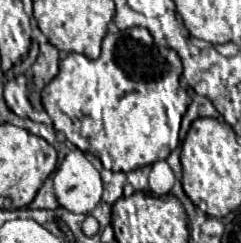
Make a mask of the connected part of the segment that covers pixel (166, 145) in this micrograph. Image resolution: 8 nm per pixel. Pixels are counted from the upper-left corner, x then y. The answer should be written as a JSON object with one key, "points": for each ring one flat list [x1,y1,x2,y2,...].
{"points":[[134,27,120,33,108,33,104,37,102,53,94,61,78,53,68,53,60,61,58,75,42,89,42,105,50,115,54,129,62,131,70,143,74,143,82,151,96,155,104,168,128,173,152,165,154,161,166,159,168,153,179,146,182,117,191,103,186,90,178,83,180,75,180,57,176,57,172,49,156,47,148,29]]}

